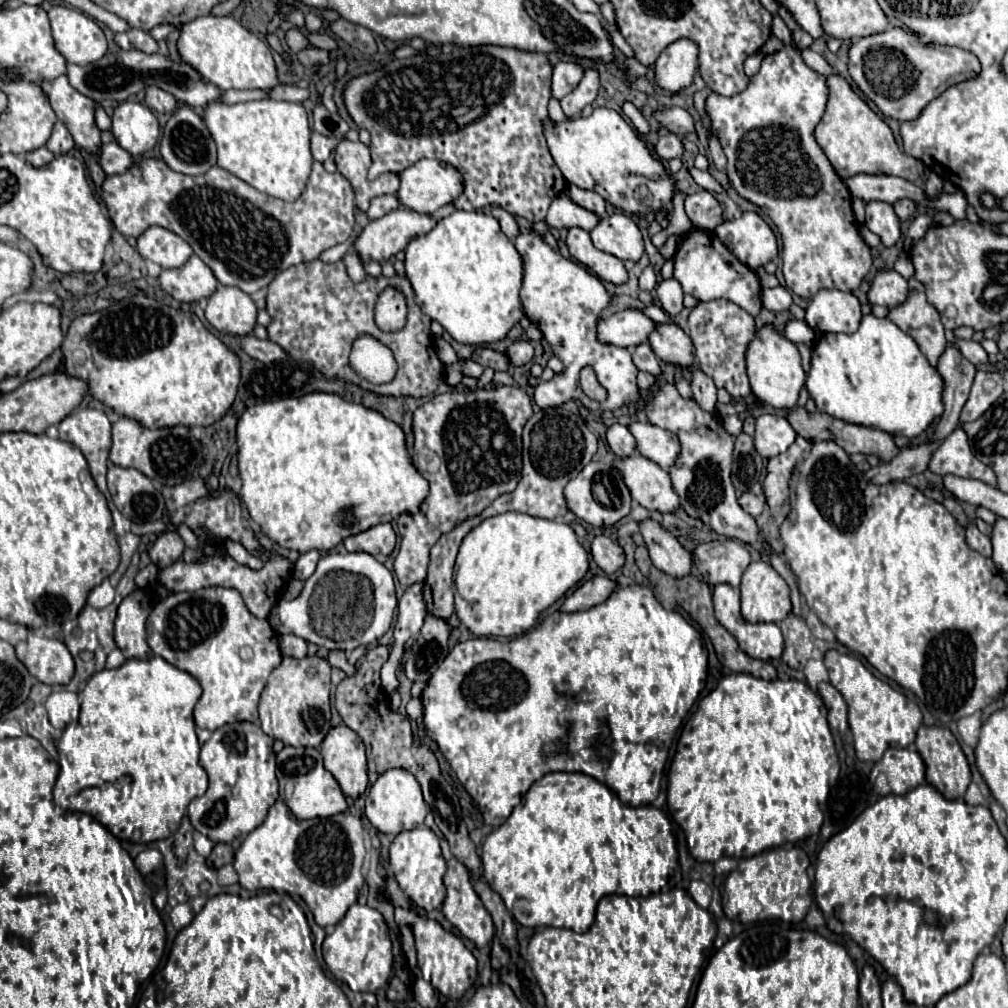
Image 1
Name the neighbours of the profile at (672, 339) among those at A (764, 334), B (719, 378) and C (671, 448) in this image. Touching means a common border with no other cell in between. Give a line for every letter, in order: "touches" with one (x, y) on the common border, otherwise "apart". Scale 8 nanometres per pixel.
A: apart
B: touches (693, 347)
C: apart

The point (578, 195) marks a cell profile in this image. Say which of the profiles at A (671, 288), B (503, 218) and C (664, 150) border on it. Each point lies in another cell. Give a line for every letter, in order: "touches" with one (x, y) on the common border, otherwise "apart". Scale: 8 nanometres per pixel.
A: apart
B: apart
C: apart

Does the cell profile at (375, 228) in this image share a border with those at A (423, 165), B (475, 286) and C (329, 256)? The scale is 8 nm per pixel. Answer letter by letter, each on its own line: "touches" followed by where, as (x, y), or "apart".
A: touches (415, 211)
B: touches (421, 235)
C: touches (354, 240)

